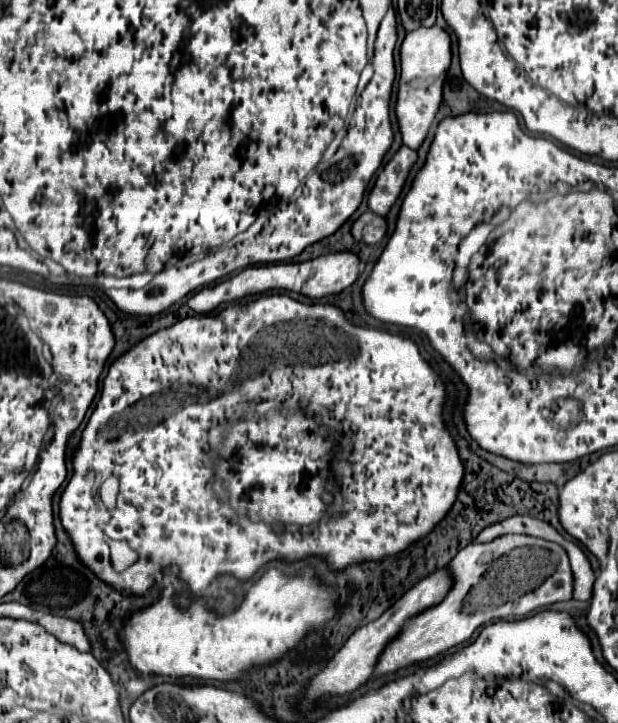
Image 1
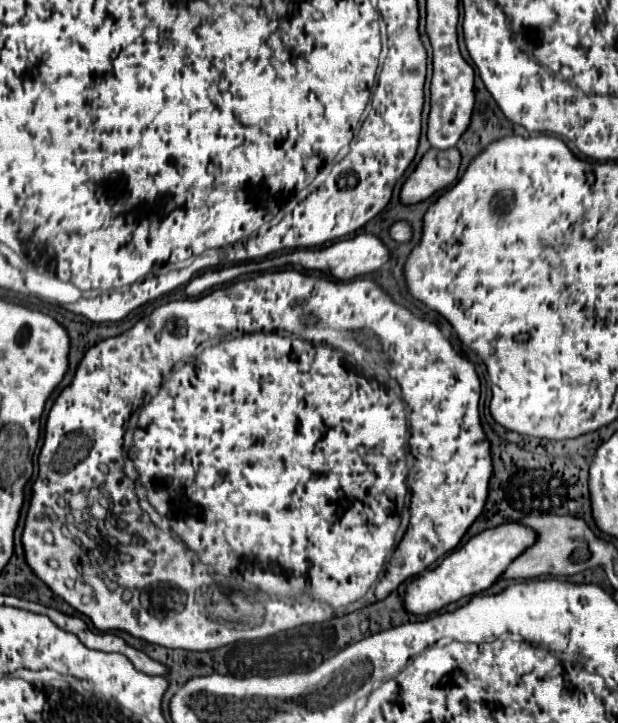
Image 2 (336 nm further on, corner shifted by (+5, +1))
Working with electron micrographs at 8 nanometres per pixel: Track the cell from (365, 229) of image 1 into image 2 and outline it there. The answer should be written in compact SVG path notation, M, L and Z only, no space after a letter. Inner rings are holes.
M396 222L392 228L390 228L390 236L396 240L396 242L408 242L412 240L412 226L408 222Z

